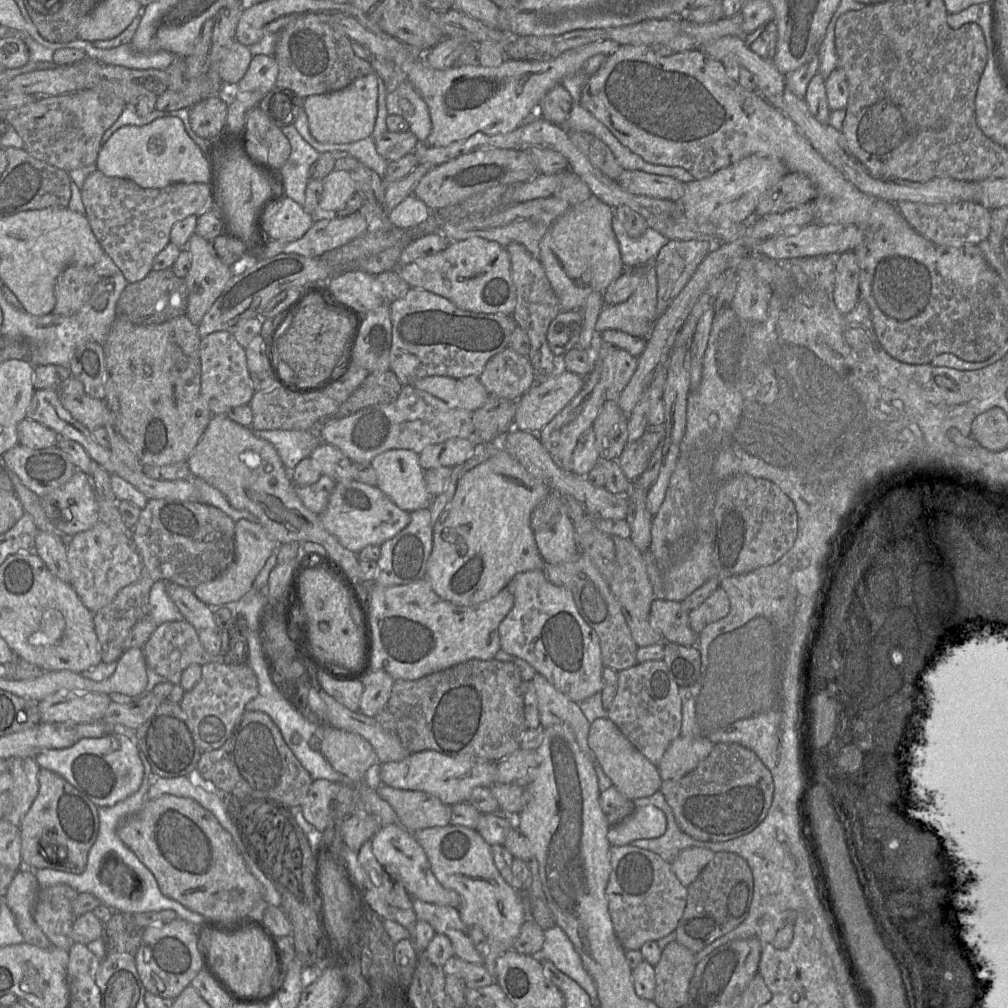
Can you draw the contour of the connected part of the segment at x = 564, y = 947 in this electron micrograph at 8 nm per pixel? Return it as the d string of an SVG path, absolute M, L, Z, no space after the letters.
M558 925L545 931L544 943L537 957L552 962L589 995L592 1006L600 1006L594 980L585 970L571 940Z

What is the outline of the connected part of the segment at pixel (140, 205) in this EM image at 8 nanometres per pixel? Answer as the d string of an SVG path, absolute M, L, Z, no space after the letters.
M96 170L85 180L81 199L97 241L120 269L127 282L134 283L144 279L152 271L154 258L170 243L173 225L188 216L198 215L207 208L207 194L206 183L175 183L164 188L144 189L130 180L108 177Z

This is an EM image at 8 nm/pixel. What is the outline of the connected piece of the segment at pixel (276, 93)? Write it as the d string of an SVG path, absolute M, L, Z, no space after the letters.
M275 86L264 95L258 107L279 128L293 125L301 109L304 98L293 91Z

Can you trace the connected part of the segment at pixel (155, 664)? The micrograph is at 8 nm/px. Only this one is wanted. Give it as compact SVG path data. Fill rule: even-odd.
M186 620L164 622L157 626L152 635L141 648L147 667L160 676L168 677L182 673L192 664L205 665L209 663L225 663L224 654L212 655L201 644L198 631Z

